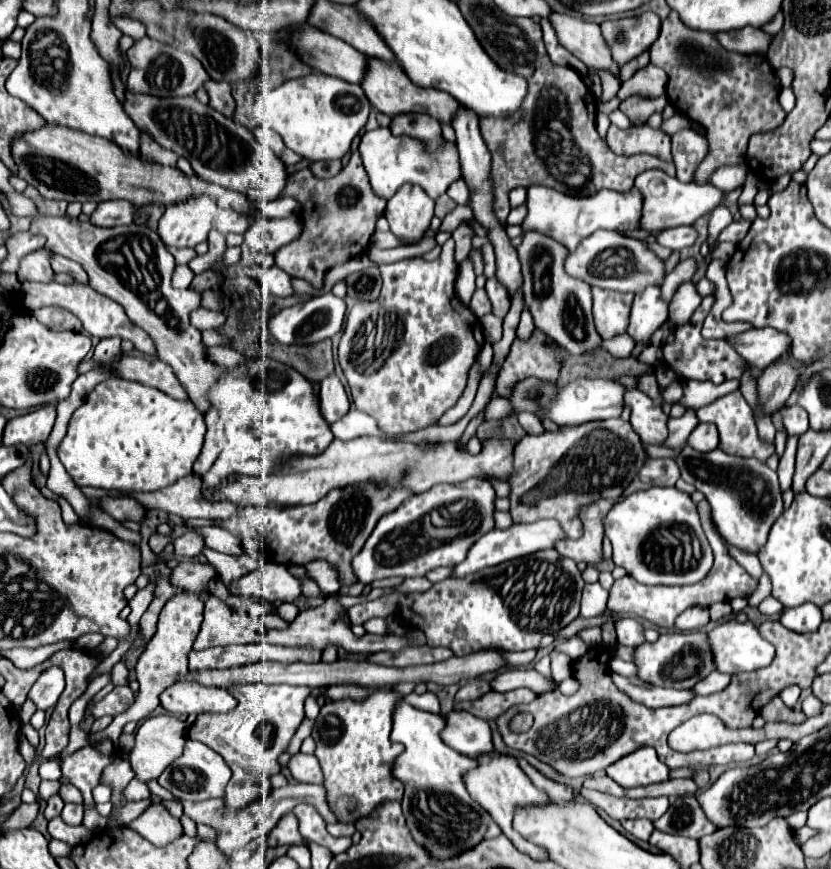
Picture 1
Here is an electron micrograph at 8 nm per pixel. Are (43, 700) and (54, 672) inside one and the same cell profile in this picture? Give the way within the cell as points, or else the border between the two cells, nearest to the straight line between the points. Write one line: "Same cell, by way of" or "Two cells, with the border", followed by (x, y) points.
Same cell, by way of (54, 690)

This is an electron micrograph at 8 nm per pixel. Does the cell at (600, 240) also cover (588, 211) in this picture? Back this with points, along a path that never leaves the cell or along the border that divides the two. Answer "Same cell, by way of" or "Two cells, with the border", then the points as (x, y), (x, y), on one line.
Two cells, with the border (569, 250), (574, 250), (575, 246), (578, 246), (582, 239), (591, 235), (594, 231), (617, 230), (620, 232)

